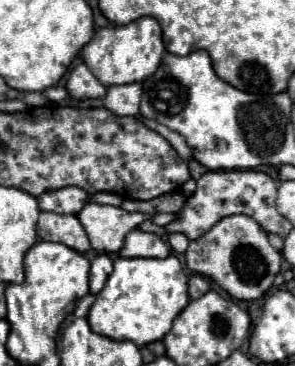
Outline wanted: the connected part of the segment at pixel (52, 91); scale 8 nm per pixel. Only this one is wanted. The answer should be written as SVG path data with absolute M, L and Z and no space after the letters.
M53 86L43 92L43 95L52 103L60 103L61 101L70 98L67 90L63 86Z

